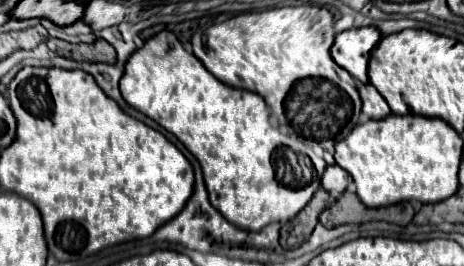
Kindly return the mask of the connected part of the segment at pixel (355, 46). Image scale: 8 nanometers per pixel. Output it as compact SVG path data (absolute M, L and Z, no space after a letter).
M354 27L336 35L332 45L332 59L344 67L354 79L368 83L368 55L372 47L382 39L376 27Z

